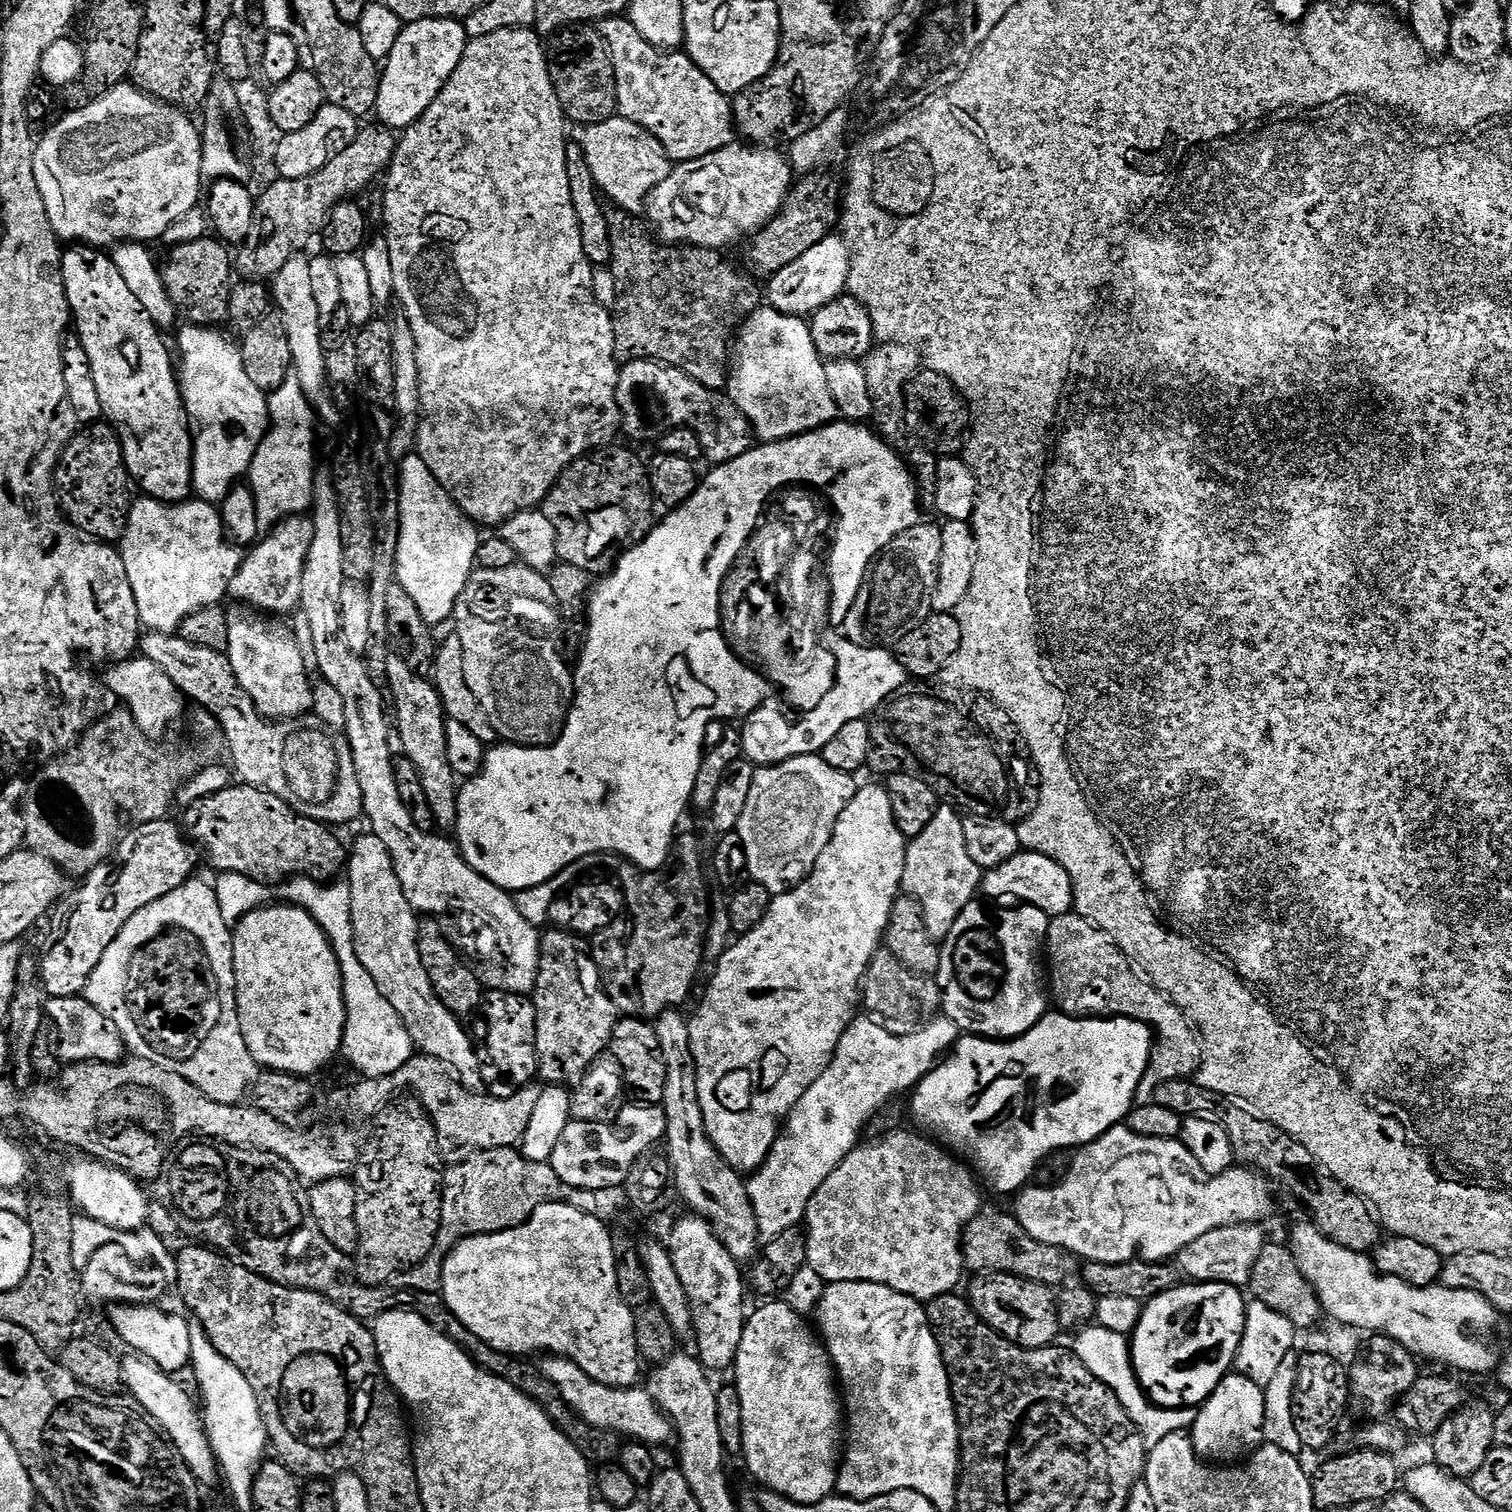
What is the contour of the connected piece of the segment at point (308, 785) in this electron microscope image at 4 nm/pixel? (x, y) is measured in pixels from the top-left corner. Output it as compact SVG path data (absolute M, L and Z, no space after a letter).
M148 632L145 633L138 645L141 655L163 669L168 677L175 682L180 691L184 693L185 697L192 701L194 700L198 705L202 706L206 711L210 712L221 724L221 731L223 732L223 741L228 753L232 758L231 765L237 774L237 777L241 780L241 783L252 785L255 788L265 789L266 791L282 798L288 805L295 807L296 811L300 812L306 818L314 818L315 820L322 820L325 822L331 821L333 825L336 824L348 824L351 820L361 819L364 816L364 798L362 796L362 786L358 780L358 770L354 766L354 758L352 757L352 747L348 744L347 739L338 737L339 735L333 734L331 731L325 730L323 727L315 726L316 728L308 728L305 732L295 732L297 724L292 720L273 720L269 717L265 717L260 711L257 710L256 703L253 699L246 694L244 688L241 686L236 675L233 673L233 666L230 662L227 653L210 650L209 647L197 646L192 642L188 642L186 639L182 639L178 634L164 633L164 632Z

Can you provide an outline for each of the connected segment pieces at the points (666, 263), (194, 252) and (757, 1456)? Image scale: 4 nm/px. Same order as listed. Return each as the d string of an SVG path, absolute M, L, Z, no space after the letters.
M616 210L611 213L608 229L612 238L612 258L610 261L611 272L616 279L617 296L614 305L614 334L616 335L616 358L617 361L627 362L629 360L655 360L667 364L669 368L682 370L690 378L694 378L702 386L713 390L724 390L728 387L730 375L730 349L734 344L734 337L737 335L741 324L747 320L749 314L762 304L762 288L755 284L748 276L743 276L730 261L724 257L723 251L715 248L694 248L691 246L677 246L672 242L661 242L654 238L653 233L646 227L643 219L635 220L636 216L623 210Z
M207 236L194 242L175 245L168 262L162 268L162 277L172 301L179 309L188 308L188 314L197 325L223 323L229 312L234 281L234 258L231 249L214 236Z
M764 1302L761 1304L764 1305L753 1316L751 1313L744 1321L742 1342L738 1346L738 1354L734 1365L734 1373L736 1372L734 1387L738 1390L738 1398L742 1398L742 1438L744 1439L742 1460L748 1463L749 1474L754 1479L761 1480L768 1487L768 1490L771 1490L775 1495L785 1496L786 1499L793 1500L799 1504L817 1504L836 1492L838 1449L842 1444L842 1396L838 1391L838 1377L821 1337L813 1331L805 1317L799 1316L790 1305L783 1302Z

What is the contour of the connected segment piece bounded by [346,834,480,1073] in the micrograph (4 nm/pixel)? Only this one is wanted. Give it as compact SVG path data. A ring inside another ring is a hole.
M375 834L367 835L350 844L346 865L358 958L362 966L370 970L370 978L374 978L378 990L382 990L386 1002L398 1010L413 1045L423 1055L437 1056L457 1073L476 1072L480 1068L480 1060L472 1049L472 1040L460 1025L463 1023L440 1000L418 954L418 912L408 901L402 882L398 880L390 850L386 850L386 842L382 842L382 838Z

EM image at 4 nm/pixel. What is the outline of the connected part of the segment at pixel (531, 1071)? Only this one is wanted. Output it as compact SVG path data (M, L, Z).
M505 990L489 991L482 1004L484 1024L488 1027L488 1056L500 1071L500 1080L509 1084L509 1089L519 1090L537 1079L540 1059L536 1056L536 1005L527 995Z

